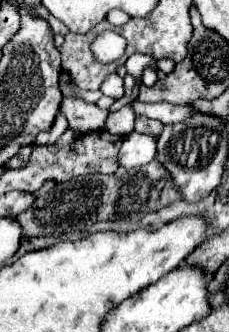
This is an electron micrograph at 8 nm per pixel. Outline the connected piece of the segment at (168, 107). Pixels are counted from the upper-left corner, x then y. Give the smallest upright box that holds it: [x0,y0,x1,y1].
[134,102,198,124]

